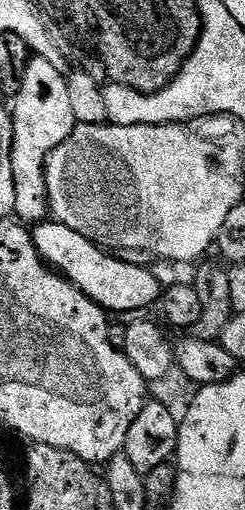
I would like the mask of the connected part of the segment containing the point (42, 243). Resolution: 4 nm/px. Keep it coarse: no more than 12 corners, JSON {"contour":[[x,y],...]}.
{"contour":[[71,226],[32,229],[41,259],[106,313],[161,296],[129,265]]}

